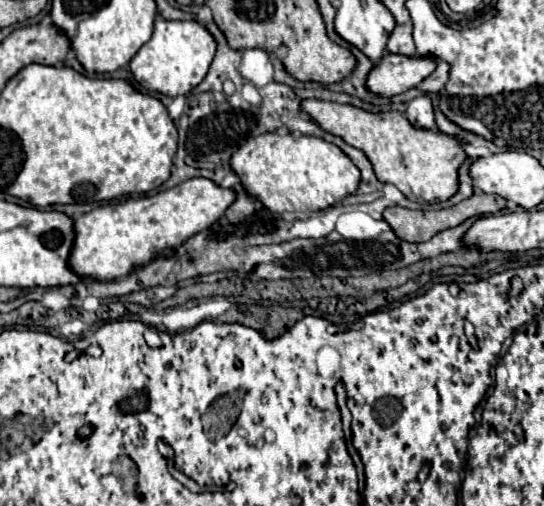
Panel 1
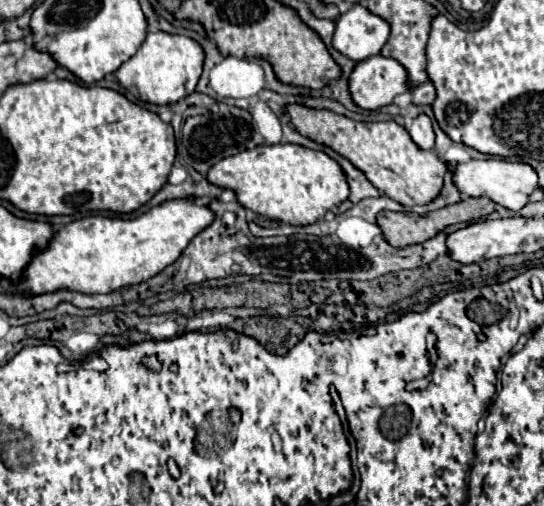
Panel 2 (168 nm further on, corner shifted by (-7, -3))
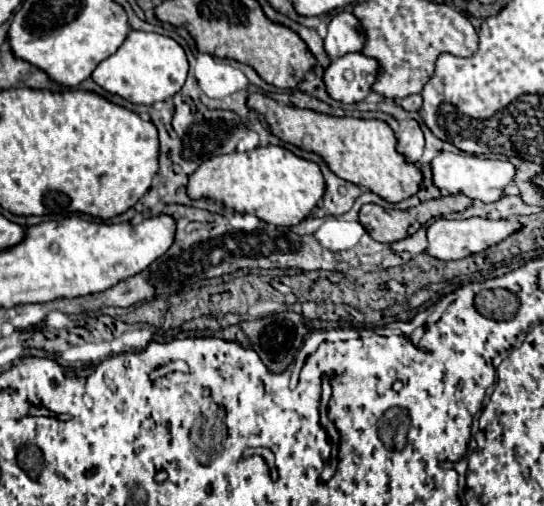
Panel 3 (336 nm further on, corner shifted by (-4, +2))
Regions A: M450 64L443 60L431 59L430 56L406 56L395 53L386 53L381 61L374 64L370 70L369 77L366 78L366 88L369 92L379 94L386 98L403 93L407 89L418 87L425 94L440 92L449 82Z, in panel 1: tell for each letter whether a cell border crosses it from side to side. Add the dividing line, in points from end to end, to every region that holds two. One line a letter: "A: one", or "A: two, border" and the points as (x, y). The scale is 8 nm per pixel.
A: two, border (438, 60), (435, 68), (418, 86)

